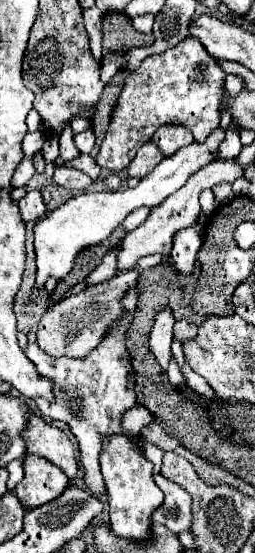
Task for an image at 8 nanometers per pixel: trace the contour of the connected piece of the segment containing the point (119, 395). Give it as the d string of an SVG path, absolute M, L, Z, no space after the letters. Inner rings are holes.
M130 290L126 294L126 300L122 300L126 308L126 316L120 318L118 328L110 328L98 348L94 348L86 358L54 358L46 356L38 344L28 344L24 354L36 364L36 370L40 376L50 378L54 382L54 394L56 402L48 404L46 400L36 400L38 410L44 416L64 420L72 434L78 438L78 448L80 448L80 464L84 468L84 480L90 486L90 490L100 496L106 494L104 480L100 474L100 448L102 448L102 436L110 434L124 434L120 428L120 418L126 410L136 406L136 394L134 394L134 372L128 360L128 350L124 346L124 332L126 326L132 320L132 314L136 310L138 294L136 290Z

